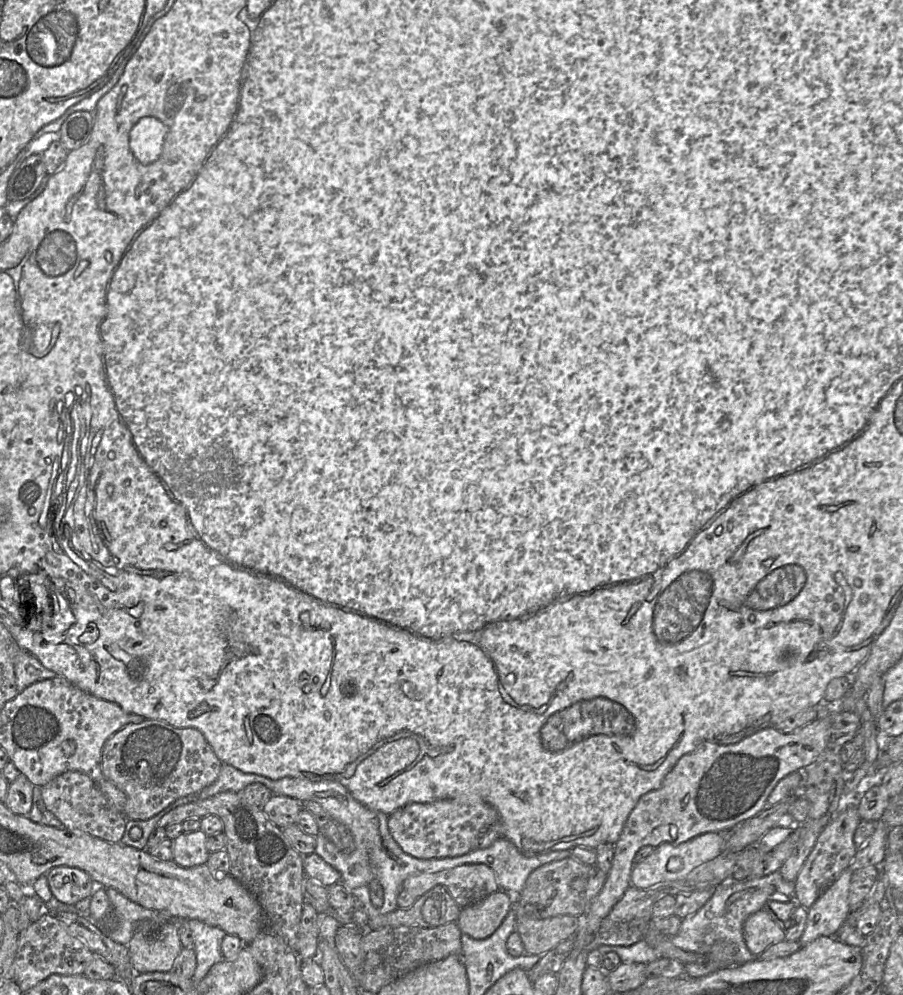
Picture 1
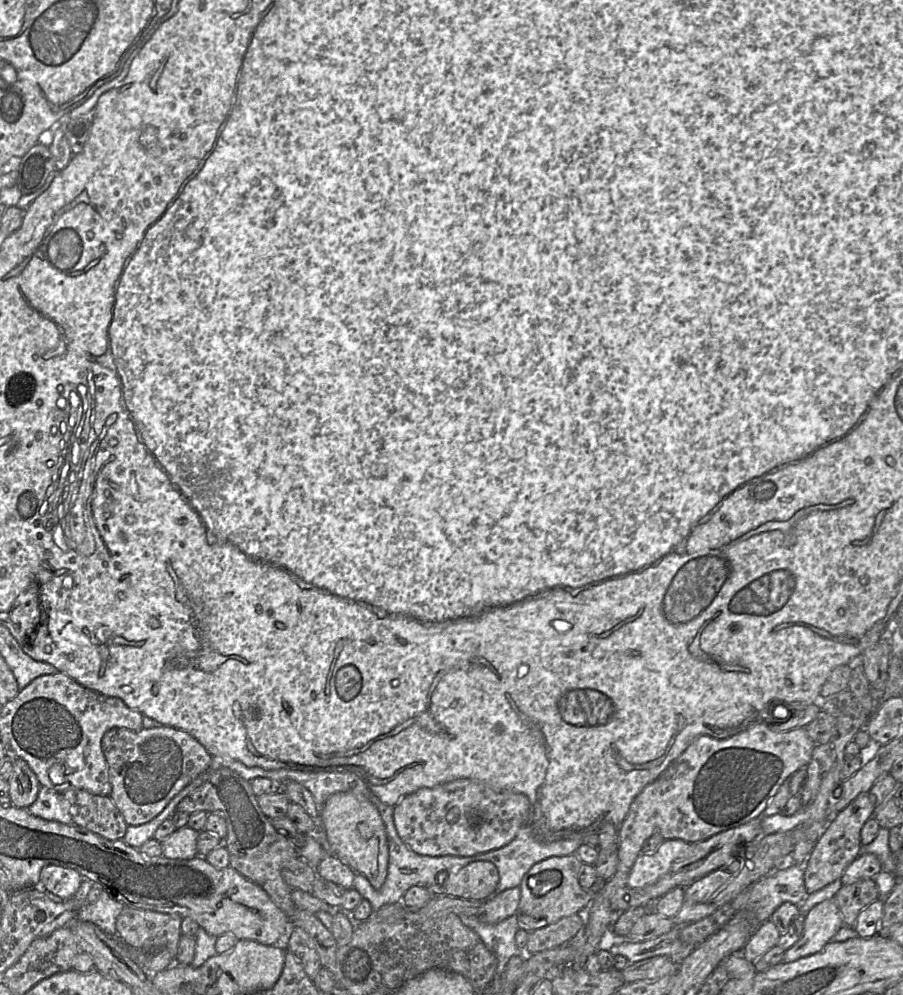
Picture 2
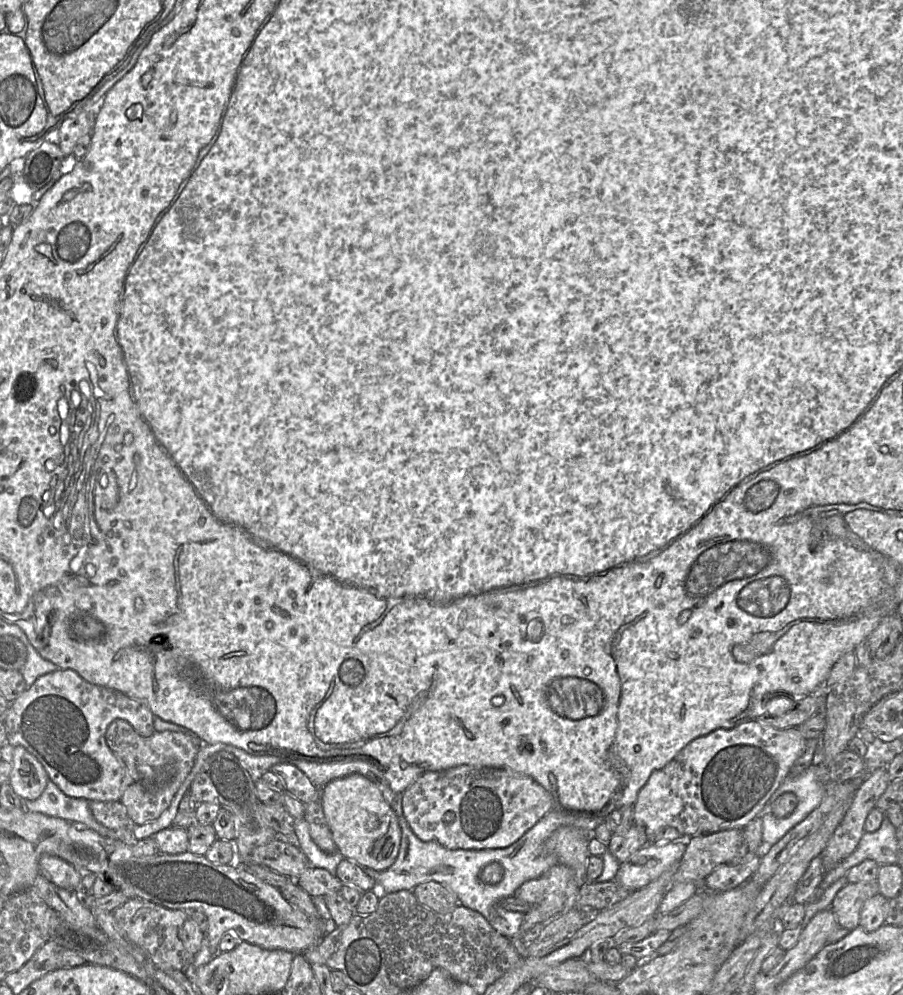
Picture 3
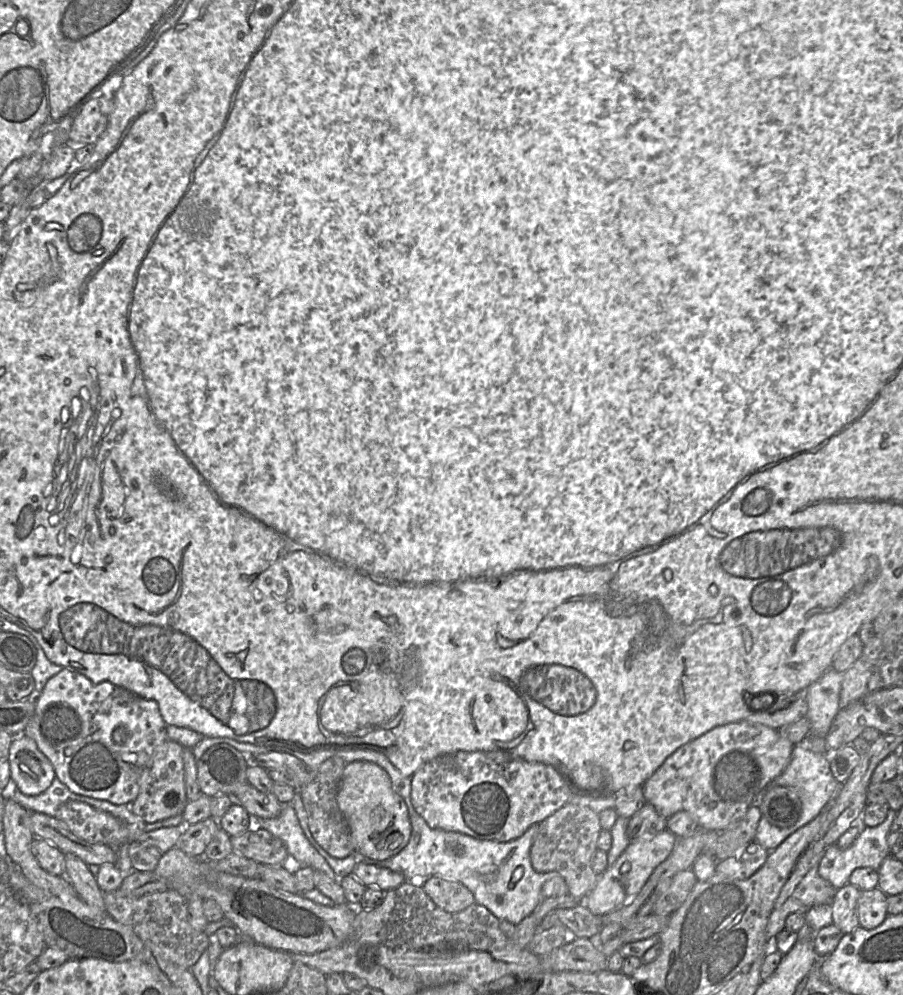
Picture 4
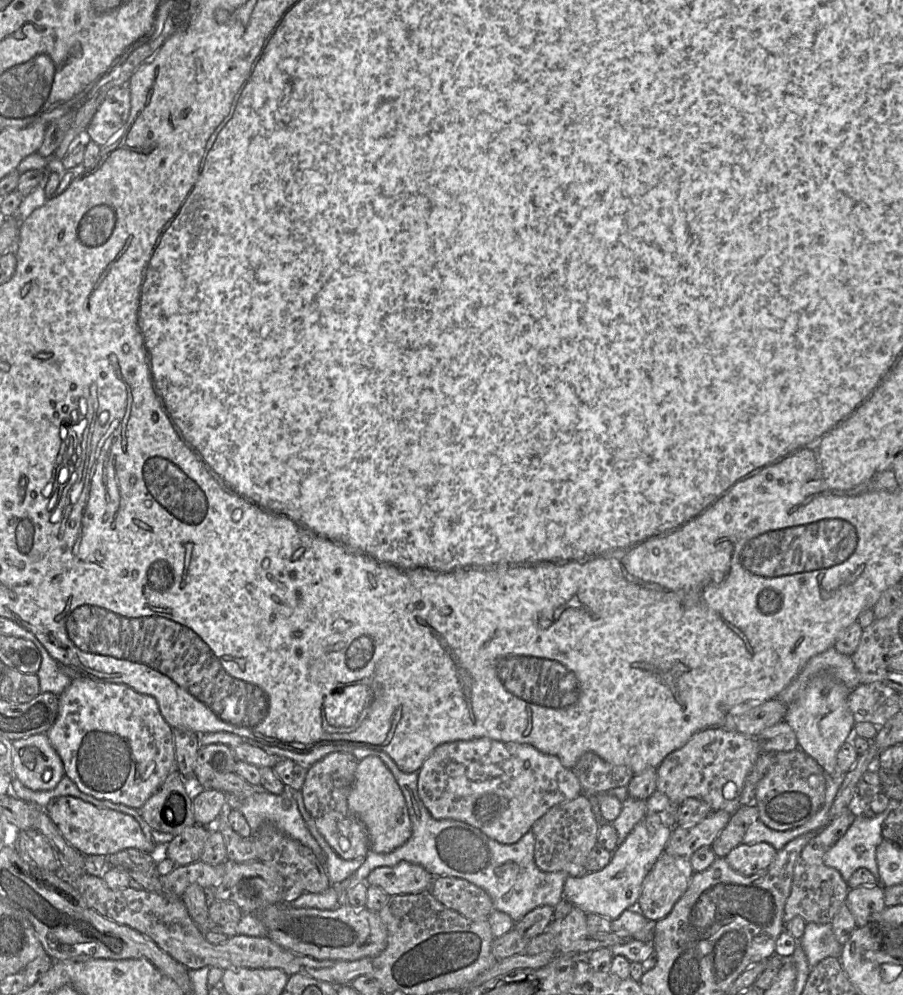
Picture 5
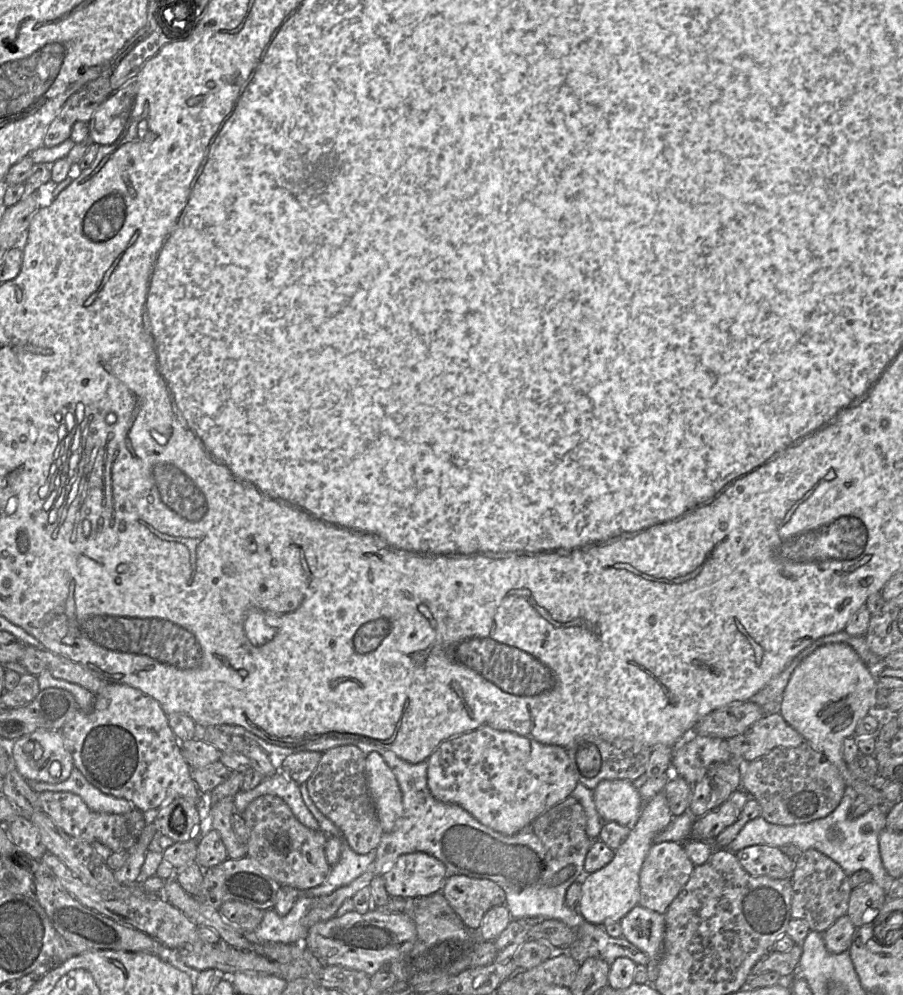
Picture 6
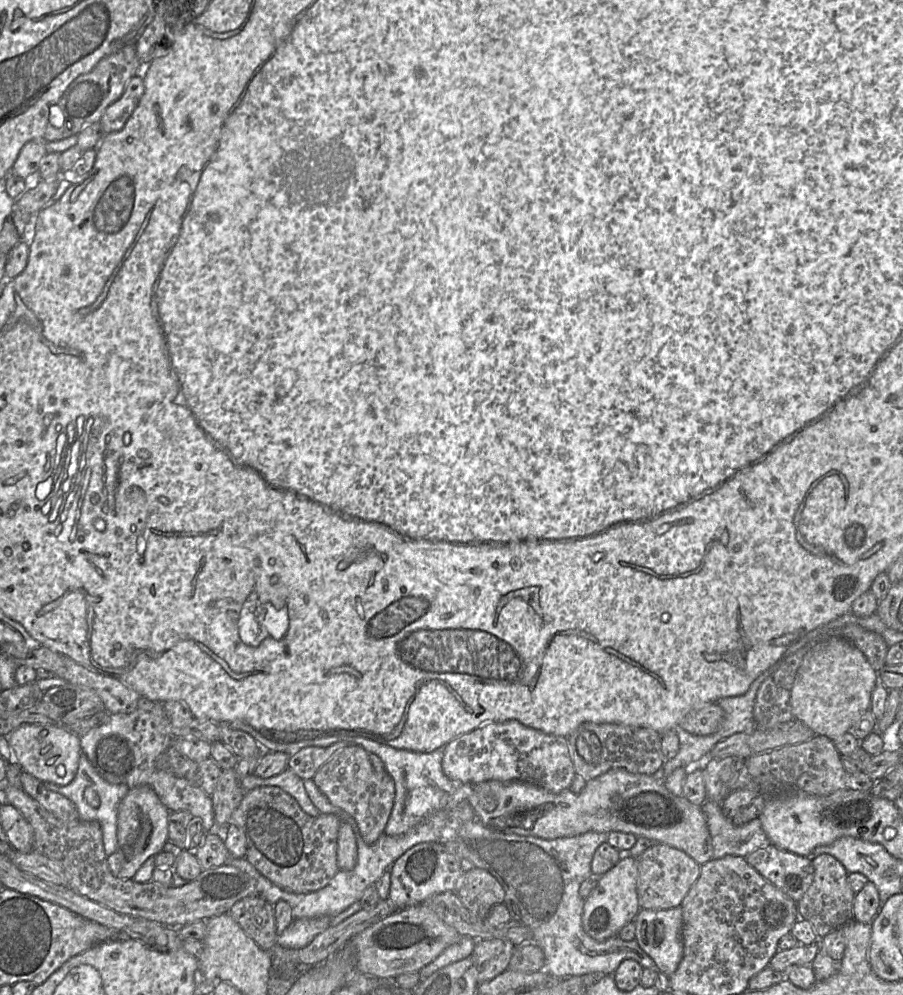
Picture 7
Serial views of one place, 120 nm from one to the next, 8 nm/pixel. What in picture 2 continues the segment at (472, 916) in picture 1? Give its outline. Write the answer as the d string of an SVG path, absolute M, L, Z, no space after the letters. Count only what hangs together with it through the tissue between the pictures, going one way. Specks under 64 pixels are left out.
M519 887L511 888L503 892L497 892L485 900L483 912L477 917L484 923L497 924L516 914L518 911L519 902Z

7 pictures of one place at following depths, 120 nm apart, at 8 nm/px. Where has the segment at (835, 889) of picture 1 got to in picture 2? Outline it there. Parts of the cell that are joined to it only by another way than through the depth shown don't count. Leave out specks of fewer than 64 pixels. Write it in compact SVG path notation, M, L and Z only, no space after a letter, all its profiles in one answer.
M834 899L825 900L814 906L805 914L800 939L785 951L782 962L790 963L818 953L832 941L843 925L842 916Z

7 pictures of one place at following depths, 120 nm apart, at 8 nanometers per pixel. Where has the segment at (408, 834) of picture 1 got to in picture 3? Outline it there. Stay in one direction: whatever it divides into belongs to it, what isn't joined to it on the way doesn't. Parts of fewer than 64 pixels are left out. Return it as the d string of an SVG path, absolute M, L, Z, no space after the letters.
M460 765L423 773L403 793L402 809L414 834L447 849L506 848L554 809L552 795L533 778L504 768Z

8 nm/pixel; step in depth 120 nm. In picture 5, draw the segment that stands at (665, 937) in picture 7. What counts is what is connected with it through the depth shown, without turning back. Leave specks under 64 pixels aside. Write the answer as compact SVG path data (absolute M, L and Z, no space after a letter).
M630 908L611 921L612 931L621 937L633 937L635 940L652 942L654 924L637 909Z

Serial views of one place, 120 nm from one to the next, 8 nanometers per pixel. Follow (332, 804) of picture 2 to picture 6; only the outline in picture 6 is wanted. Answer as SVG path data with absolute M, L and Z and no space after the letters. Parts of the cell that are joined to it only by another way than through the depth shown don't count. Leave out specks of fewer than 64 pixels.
M372 752L366 756L365 769L370 796L384 833L391 832L403 814L399 783L383 757Z

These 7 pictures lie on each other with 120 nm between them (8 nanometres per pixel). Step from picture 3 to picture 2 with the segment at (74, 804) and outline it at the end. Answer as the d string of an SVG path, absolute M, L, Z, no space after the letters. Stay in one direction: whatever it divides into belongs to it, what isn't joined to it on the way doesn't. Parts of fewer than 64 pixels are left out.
M43 785L39 787L37 799L26 809L32 815L45 820L58 821L67 825L73 824L69 803L63 794Z

